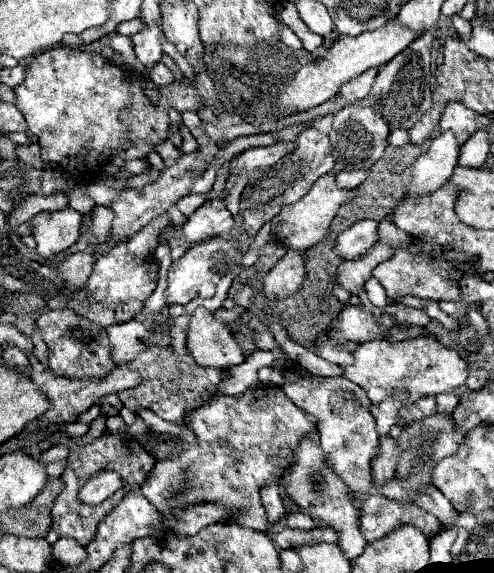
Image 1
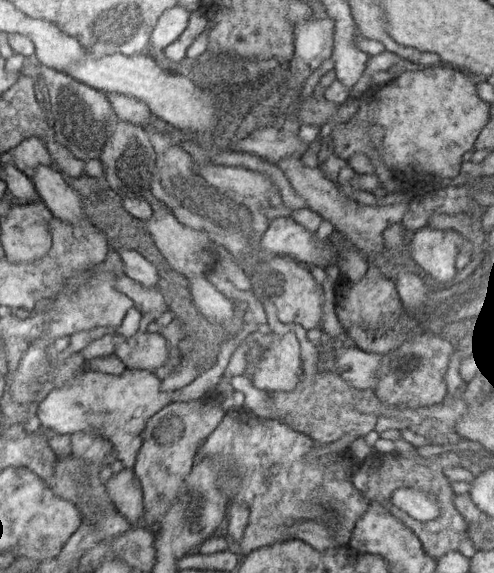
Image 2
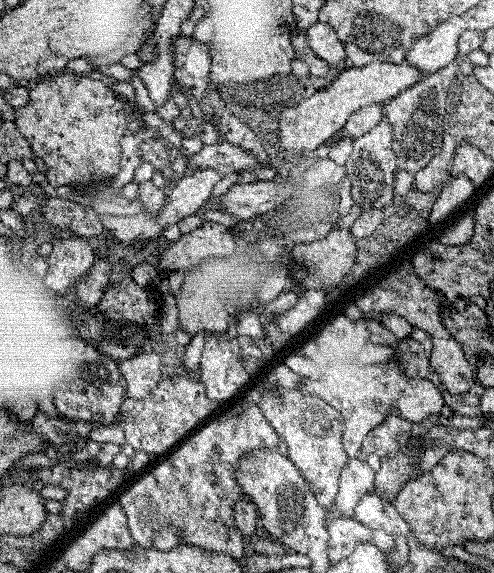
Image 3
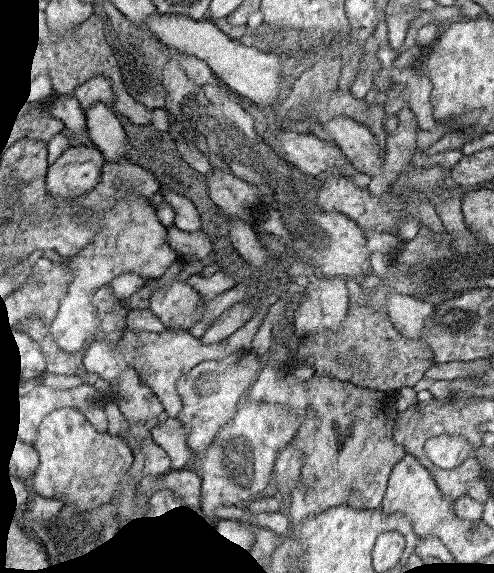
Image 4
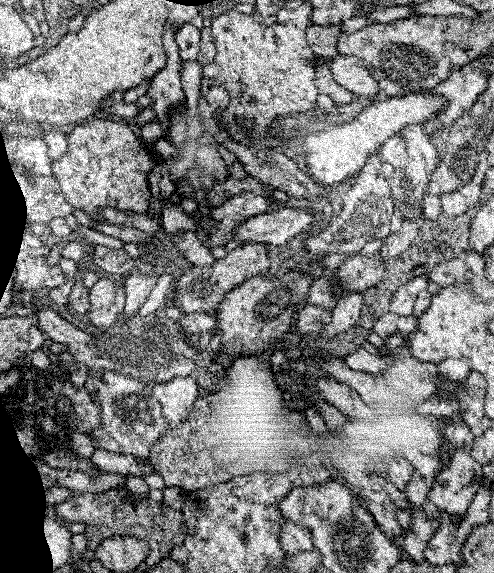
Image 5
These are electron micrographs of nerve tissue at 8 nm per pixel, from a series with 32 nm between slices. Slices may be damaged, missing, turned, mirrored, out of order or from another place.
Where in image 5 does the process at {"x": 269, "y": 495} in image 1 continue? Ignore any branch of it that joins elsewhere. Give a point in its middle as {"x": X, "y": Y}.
{"x": 295, "y": 542}

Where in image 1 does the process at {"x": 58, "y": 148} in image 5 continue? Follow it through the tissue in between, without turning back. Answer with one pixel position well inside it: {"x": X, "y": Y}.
{"x": 13, "y": 77}

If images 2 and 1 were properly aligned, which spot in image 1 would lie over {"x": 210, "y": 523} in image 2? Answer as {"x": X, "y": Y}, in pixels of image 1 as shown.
{"x": 302, "y": 499}

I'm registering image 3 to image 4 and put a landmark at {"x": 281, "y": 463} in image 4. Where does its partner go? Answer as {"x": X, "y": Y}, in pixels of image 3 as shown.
{"x": 251, "y": 506}

